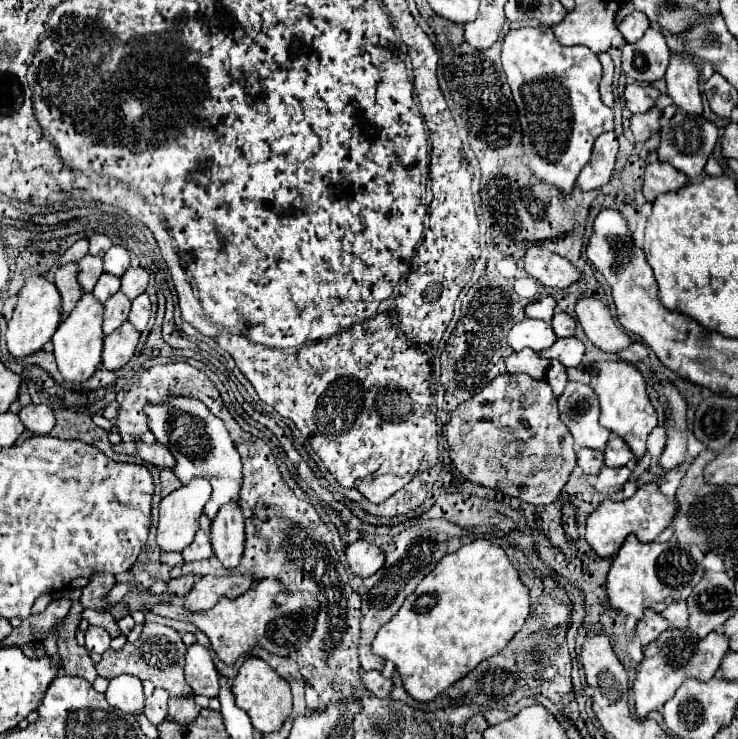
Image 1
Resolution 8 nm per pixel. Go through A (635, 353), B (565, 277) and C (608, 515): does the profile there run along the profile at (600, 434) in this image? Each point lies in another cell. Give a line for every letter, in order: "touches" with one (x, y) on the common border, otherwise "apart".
A: apart
B: apart
C: apart

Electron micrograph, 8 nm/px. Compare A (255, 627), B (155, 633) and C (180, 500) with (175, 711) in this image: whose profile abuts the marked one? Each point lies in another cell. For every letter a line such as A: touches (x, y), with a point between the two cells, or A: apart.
A: apart
B: touches (181, 696)
C: apart

